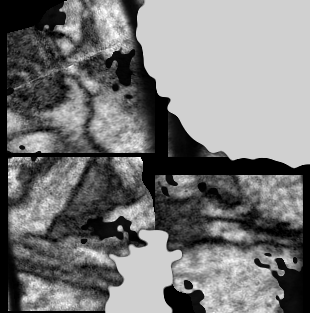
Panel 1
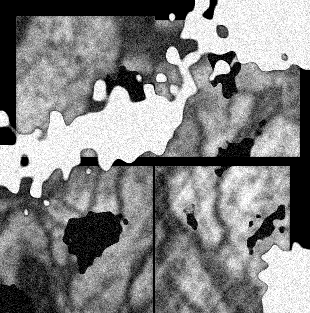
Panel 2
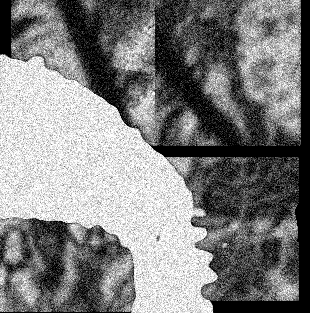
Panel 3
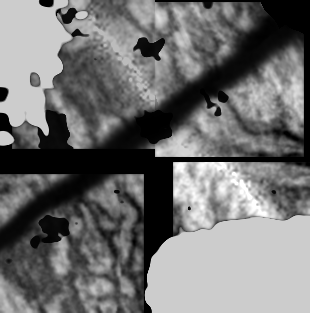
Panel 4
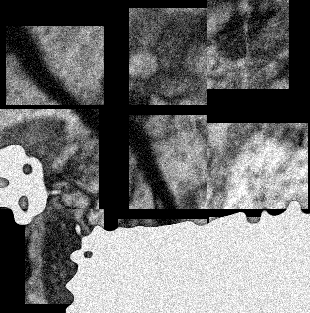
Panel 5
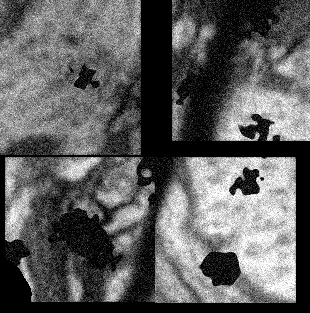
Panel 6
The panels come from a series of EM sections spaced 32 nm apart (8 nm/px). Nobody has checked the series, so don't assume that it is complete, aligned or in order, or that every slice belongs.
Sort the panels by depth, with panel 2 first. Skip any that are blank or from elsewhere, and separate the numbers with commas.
2, 5, 4, 6, 1, 3

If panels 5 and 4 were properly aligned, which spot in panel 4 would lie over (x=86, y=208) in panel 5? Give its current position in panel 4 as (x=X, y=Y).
(x=114, y=287)

